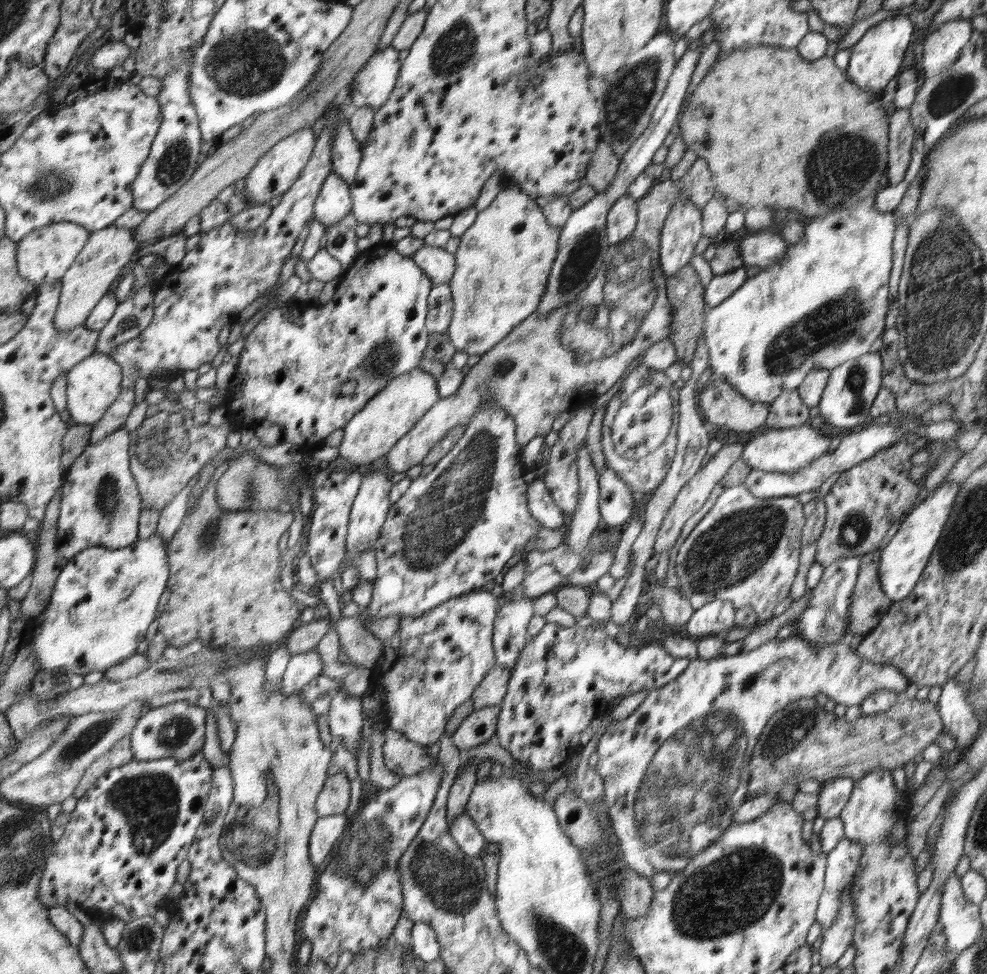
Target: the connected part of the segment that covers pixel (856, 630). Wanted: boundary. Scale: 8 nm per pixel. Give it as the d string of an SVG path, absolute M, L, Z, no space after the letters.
M881 550L860 555L858 583L851 598L851 623L848 624L848 635L865 635L872 631L888 613L894 601L880 588L879 564Z

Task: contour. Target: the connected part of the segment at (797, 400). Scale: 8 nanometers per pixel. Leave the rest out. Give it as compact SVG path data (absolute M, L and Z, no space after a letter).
M798 390L783 392L778 399L769 403L764 427L784 429L788 428L786 422L796 422L798 426L810 425L809 406L803 402Z

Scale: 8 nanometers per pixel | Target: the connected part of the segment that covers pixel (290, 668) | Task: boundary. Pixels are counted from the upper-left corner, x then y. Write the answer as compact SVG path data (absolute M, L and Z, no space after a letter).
M306 652L291 656L281 680L281 691L291 695L300 691L310 680L315 680L322 674L322 664L316 652Z

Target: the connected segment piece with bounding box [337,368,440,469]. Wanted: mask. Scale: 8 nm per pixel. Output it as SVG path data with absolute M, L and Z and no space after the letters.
M418 368L416 372L410 371L407 376L400 376L400 380L393 380L384 392L380 392L380 396L375 397L376 400L372 400L364 412L358 412L343 428L343 439L337 446L339 457L350 461L352 466L356 466L355 469L387 455L395 446L394 442L398 443L440 401L439 382L430 373Z

